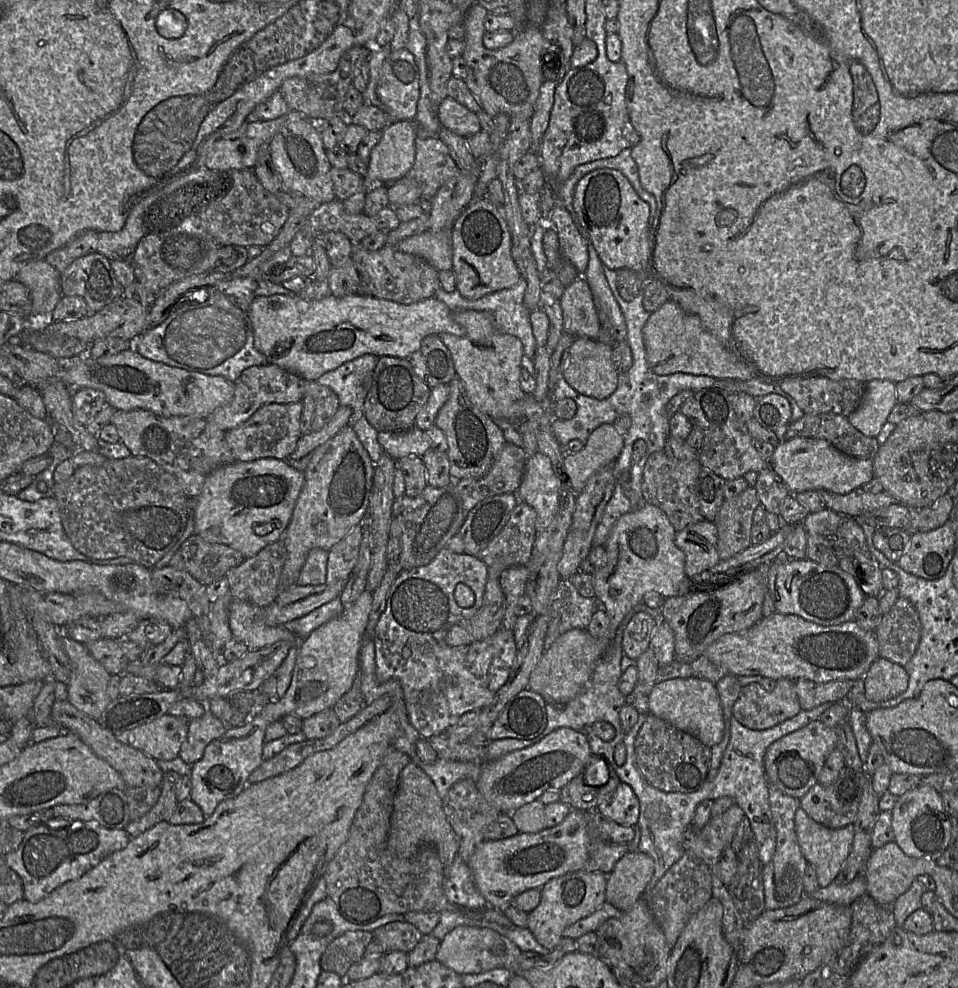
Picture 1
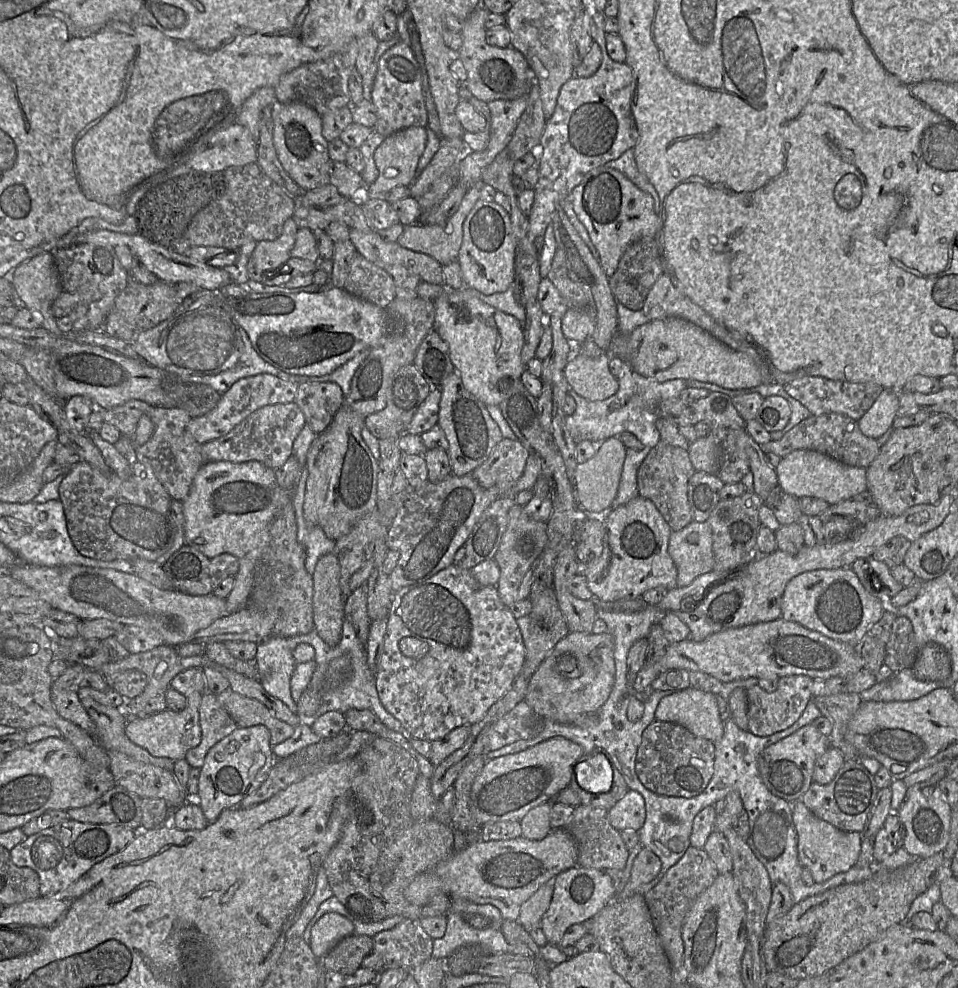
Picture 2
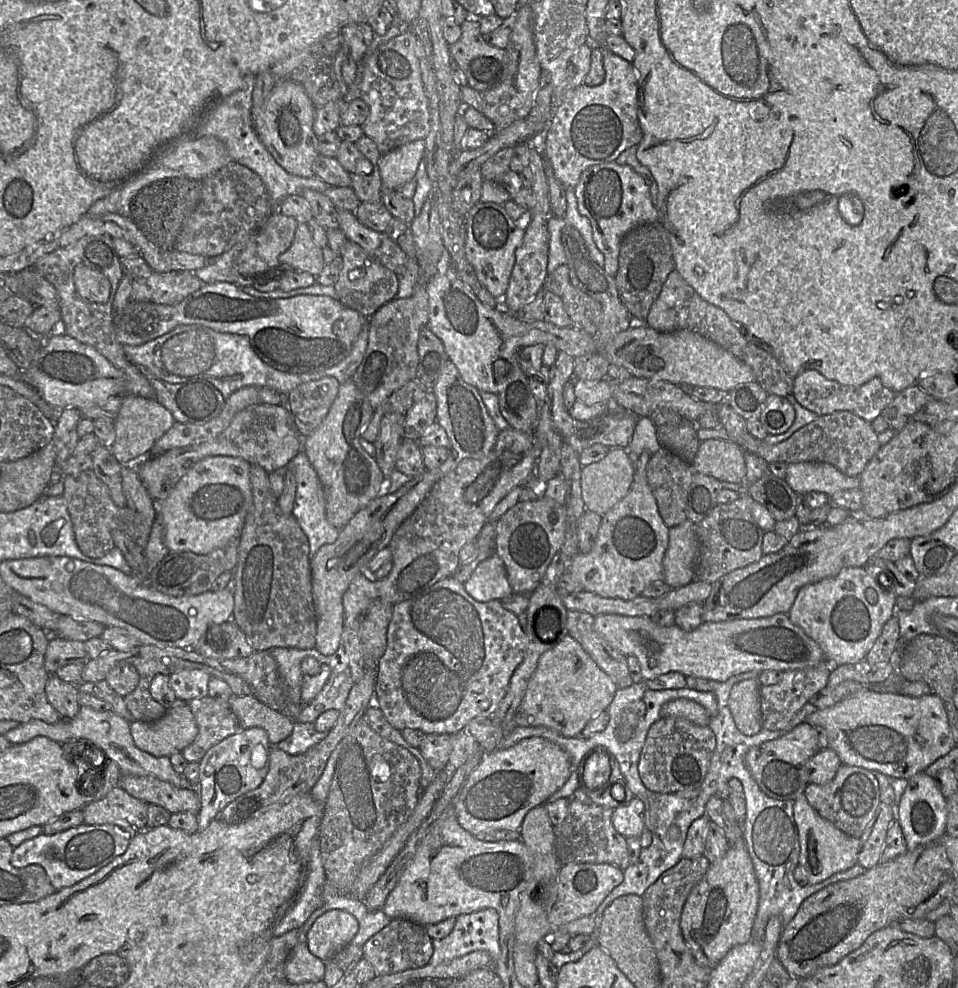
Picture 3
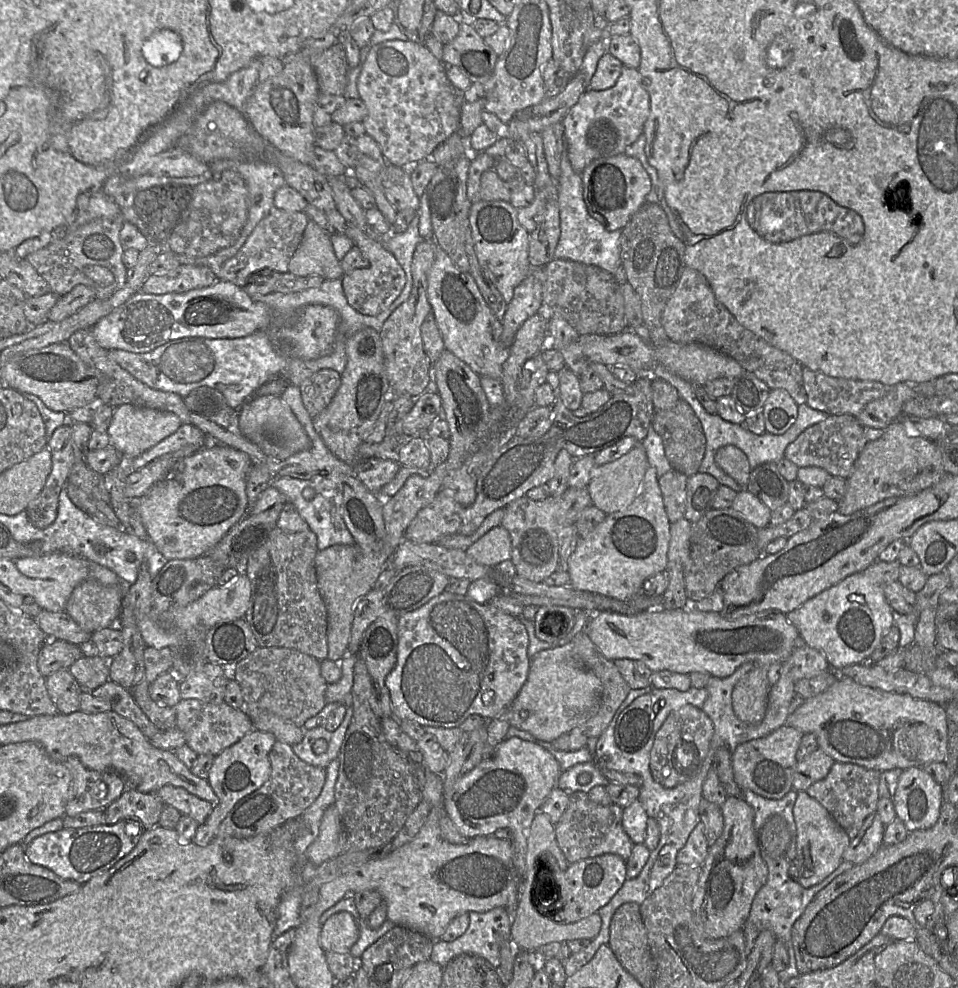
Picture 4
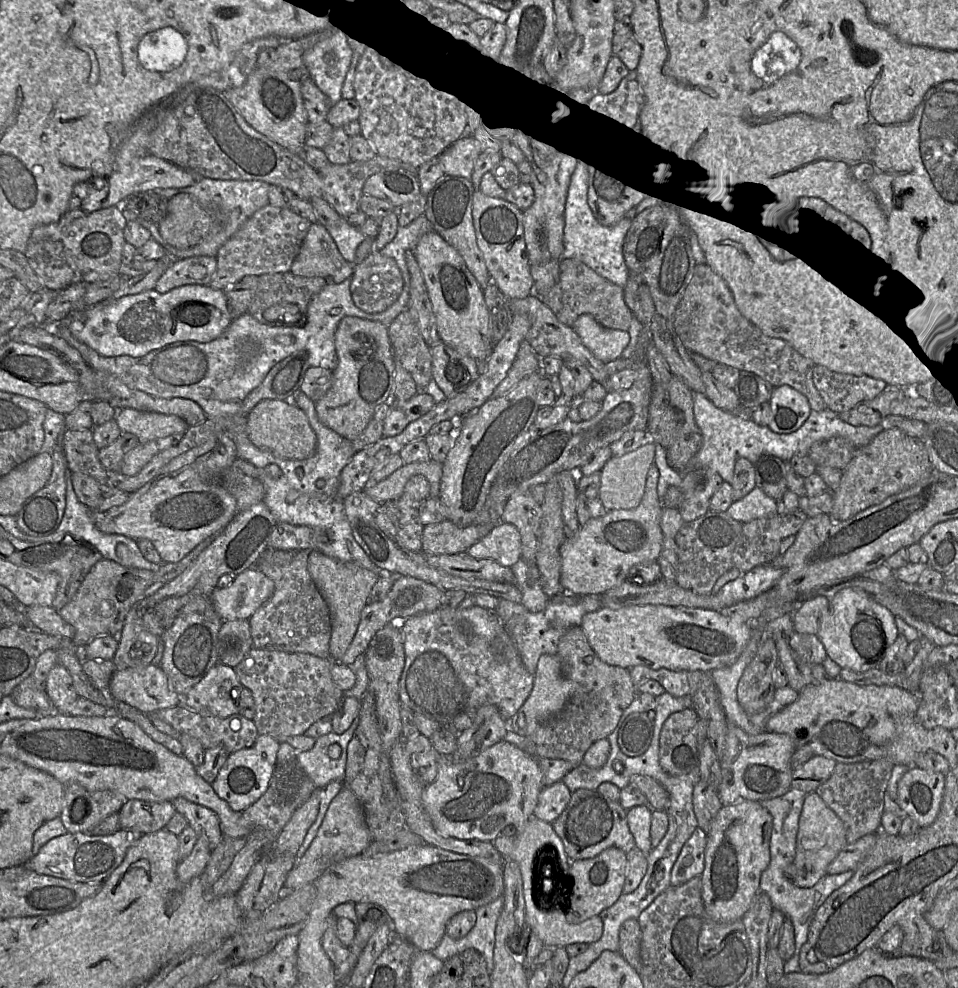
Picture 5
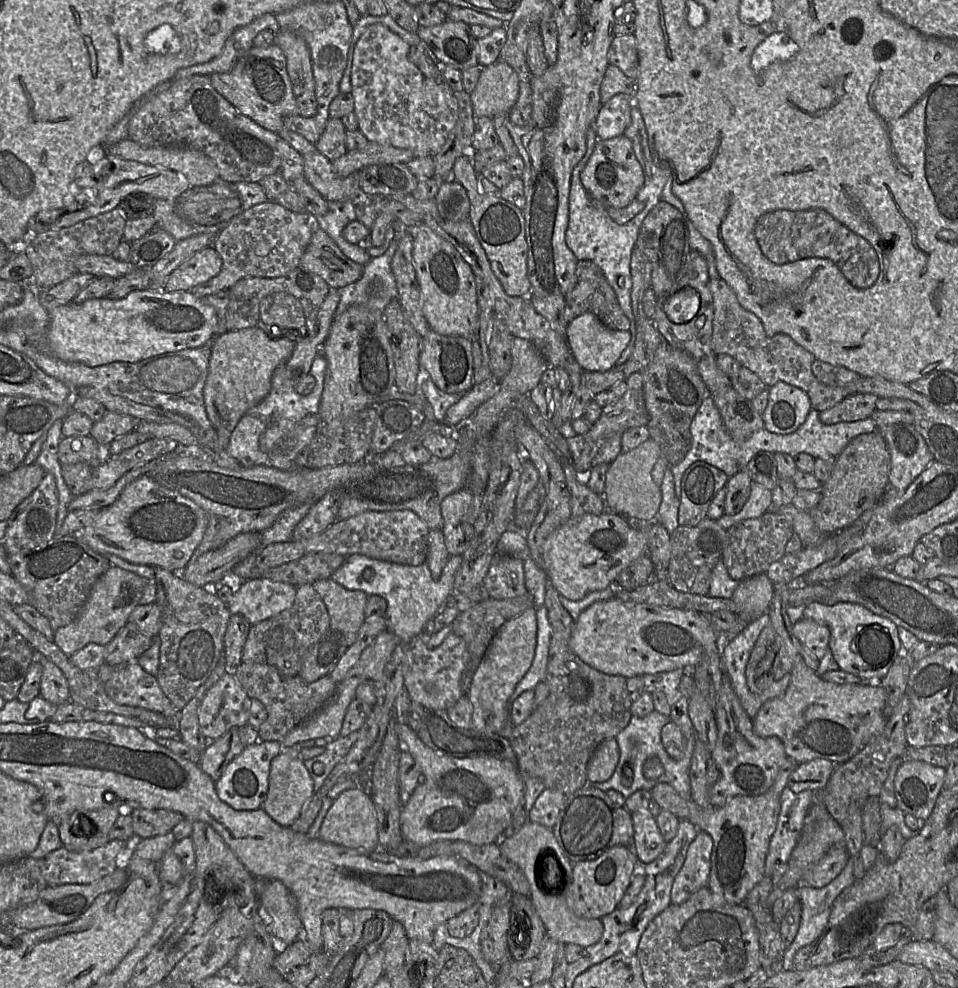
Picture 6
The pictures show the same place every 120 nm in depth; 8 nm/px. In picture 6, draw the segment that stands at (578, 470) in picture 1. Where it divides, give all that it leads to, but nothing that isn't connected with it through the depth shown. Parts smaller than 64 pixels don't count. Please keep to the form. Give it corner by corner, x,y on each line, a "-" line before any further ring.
651,438
628,452
621,452
607,470
602,494
606,509
626,518
642,521
657,520
662,492
661,487
652,478
652,469
661,456
659,444

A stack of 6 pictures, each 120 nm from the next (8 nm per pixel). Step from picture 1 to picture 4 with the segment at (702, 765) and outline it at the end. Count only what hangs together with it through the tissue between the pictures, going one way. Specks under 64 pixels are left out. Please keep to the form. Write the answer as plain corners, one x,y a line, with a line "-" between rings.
685,705
671,712
656,733
650,752
650,771
653,779
665,788
673,788
693,779
701,770
713,734
713,724
701,708

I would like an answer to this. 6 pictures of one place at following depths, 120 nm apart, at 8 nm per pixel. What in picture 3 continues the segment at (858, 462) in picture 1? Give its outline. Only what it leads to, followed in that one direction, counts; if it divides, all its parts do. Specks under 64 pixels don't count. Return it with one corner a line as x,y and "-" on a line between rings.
824,462
790,463
787,465
785,481
797,494
801,495
818,491
831,496
841,490
859,488
860,485
858,477
847,476
833,465

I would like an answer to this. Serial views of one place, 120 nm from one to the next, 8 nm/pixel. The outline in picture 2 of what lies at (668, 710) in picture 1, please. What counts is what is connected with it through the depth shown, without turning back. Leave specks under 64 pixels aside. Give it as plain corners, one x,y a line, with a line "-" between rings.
692,686
663,697
655,710
655,718
680,724
695,736
712,742
724,733
716,695

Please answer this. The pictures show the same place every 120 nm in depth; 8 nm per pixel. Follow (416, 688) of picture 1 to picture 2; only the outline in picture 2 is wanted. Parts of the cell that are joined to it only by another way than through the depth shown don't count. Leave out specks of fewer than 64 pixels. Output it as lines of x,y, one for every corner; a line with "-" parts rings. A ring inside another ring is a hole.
453,563
431,578
419,584
404,587
393,594
387,617
383,651
375,674
375,687
384,708
400,721
408,736
432,742
443,738
457,727
473,725
485,716
489,708
509,690
515,678
521,673
526,657
526,647
517,621
509,608
500,599
497,588
495,586
480,585
473,577
470,570
471,569
461,568
456,563
-
405,637
416,638
426,642
429,646
427,654
420,659
414,659
403,655
399,649
399,642

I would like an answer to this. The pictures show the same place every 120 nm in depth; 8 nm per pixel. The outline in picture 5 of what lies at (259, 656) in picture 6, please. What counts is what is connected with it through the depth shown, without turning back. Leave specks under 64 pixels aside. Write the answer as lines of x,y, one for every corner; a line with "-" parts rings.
269,548
256,562
255,567
274,582
274,590
271,597
248,619
253,648
329,658
330,610
309,572
309,553
307,550

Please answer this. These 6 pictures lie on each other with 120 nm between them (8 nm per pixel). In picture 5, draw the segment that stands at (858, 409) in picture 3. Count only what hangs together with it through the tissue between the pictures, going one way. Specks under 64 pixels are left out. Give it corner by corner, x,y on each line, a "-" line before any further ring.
818,364
812,366
812,380
826,408
836,413
875,398
887,385
867,375
838,373

